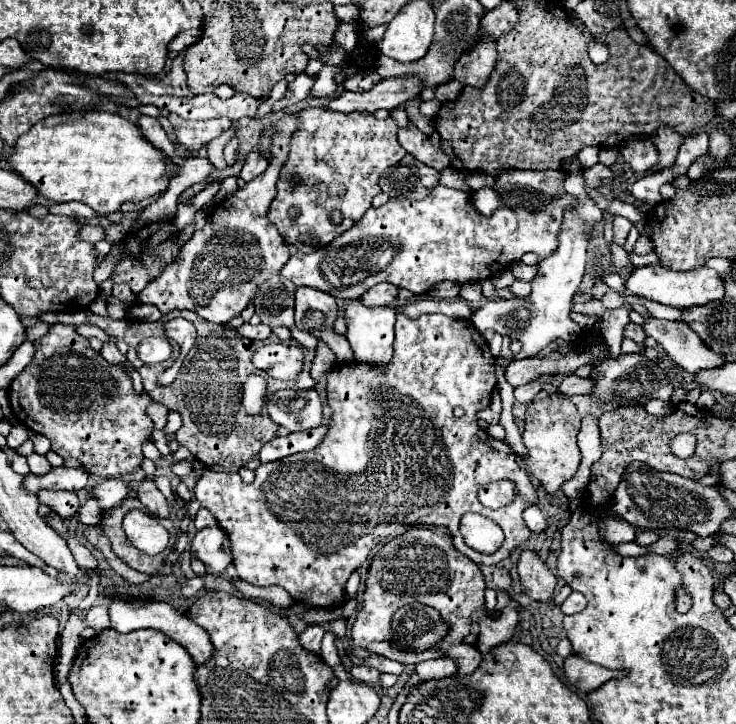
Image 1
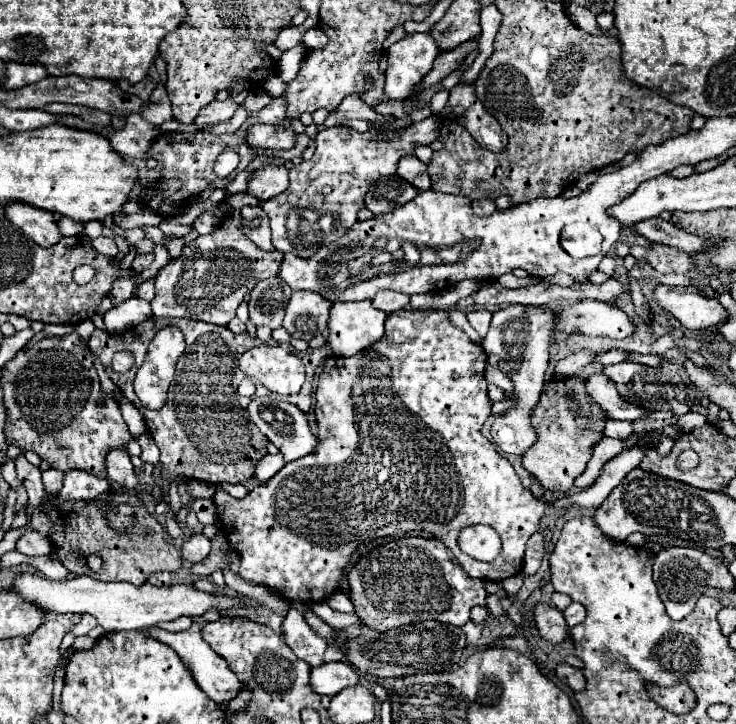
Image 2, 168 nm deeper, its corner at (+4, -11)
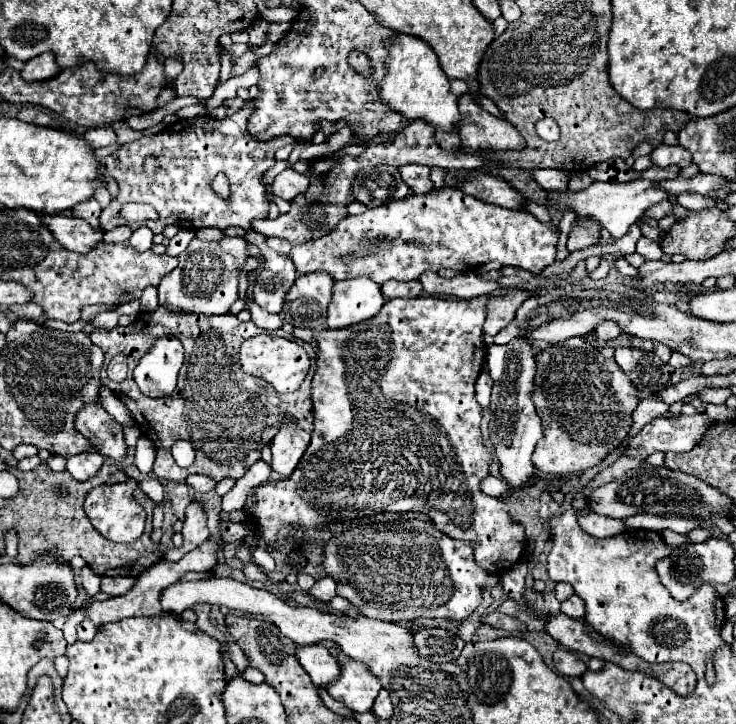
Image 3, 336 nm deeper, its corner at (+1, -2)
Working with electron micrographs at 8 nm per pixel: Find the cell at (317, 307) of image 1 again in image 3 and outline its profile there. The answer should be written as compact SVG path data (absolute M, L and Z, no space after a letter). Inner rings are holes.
M327 271L299 275L291 291L287 291L283 319L293 327L309 327L313 331L325 329L331 289L333 277L329 277Z

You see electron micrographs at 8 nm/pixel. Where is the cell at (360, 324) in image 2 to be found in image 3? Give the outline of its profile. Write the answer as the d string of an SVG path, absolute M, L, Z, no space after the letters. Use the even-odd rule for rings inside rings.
M369 277L335 281L333 299L329 301L327 327L341 329L371 319L381 311L383 303L385 299L379 285Z

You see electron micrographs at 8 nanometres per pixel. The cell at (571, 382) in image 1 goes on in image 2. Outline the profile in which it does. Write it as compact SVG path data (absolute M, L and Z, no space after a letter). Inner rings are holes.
M600 370L592 374L586 382L586 392L592 398L592 402L606 412L612 420L636 420L646 416L648 410L644 408L632 408L632 404L624 402L620 394L616 392L614 382L610 382Z

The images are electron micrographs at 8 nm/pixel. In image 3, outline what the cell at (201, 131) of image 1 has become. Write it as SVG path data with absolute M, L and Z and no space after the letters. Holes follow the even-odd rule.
M245 103L243 109L223 121L209 115L183 119L159 133L149 133L133 143L119 147L117 153L111 153L105 159L105 167L115 177L119 195L101 209L101 227L105 231L111 231L117 225L129 225L131 229L139 229L141 225L145 225L153 233L163 233L167 225L179 225L191 231L203 227L249 229L253 219L265 219L269 213L269 201L265 197L265 185L261 177L267 169L273 167L275 151L291 141L253 141L253 137L247 133L247 119L251 113L251 107ZM149 155L159 159L159 171L155 175L147 175L143 171L143 159ZM217 173L227 175L231 185L231 199L221 199L213 193L211 181ZM123 203L149 203L157 209L159 219L145 223L127 223L121 217Z

